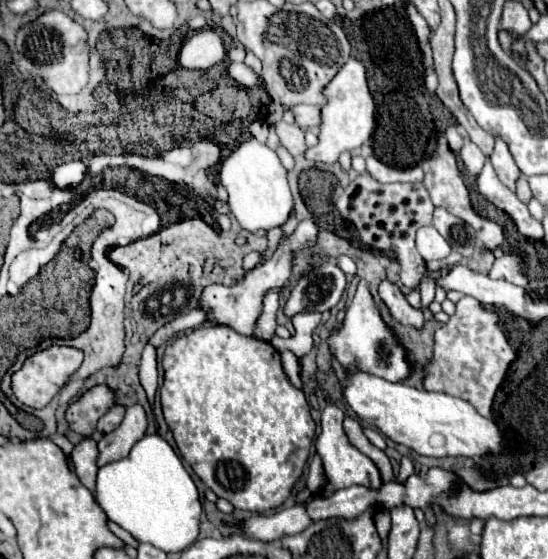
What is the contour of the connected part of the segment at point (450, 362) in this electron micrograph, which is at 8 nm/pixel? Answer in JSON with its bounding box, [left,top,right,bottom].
[422,297,516,417]

